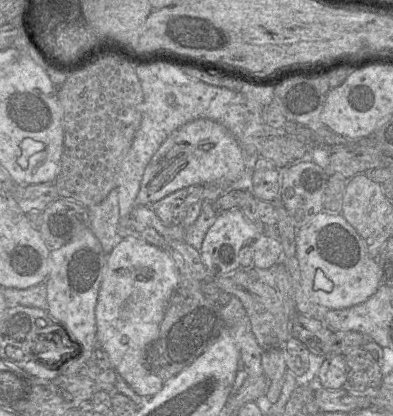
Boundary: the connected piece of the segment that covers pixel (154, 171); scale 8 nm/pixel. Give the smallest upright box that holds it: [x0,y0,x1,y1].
[136,119,248,206]

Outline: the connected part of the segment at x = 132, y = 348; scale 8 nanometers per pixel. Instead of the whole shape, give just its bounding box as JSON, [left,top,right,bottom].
[96,237,179,398]

